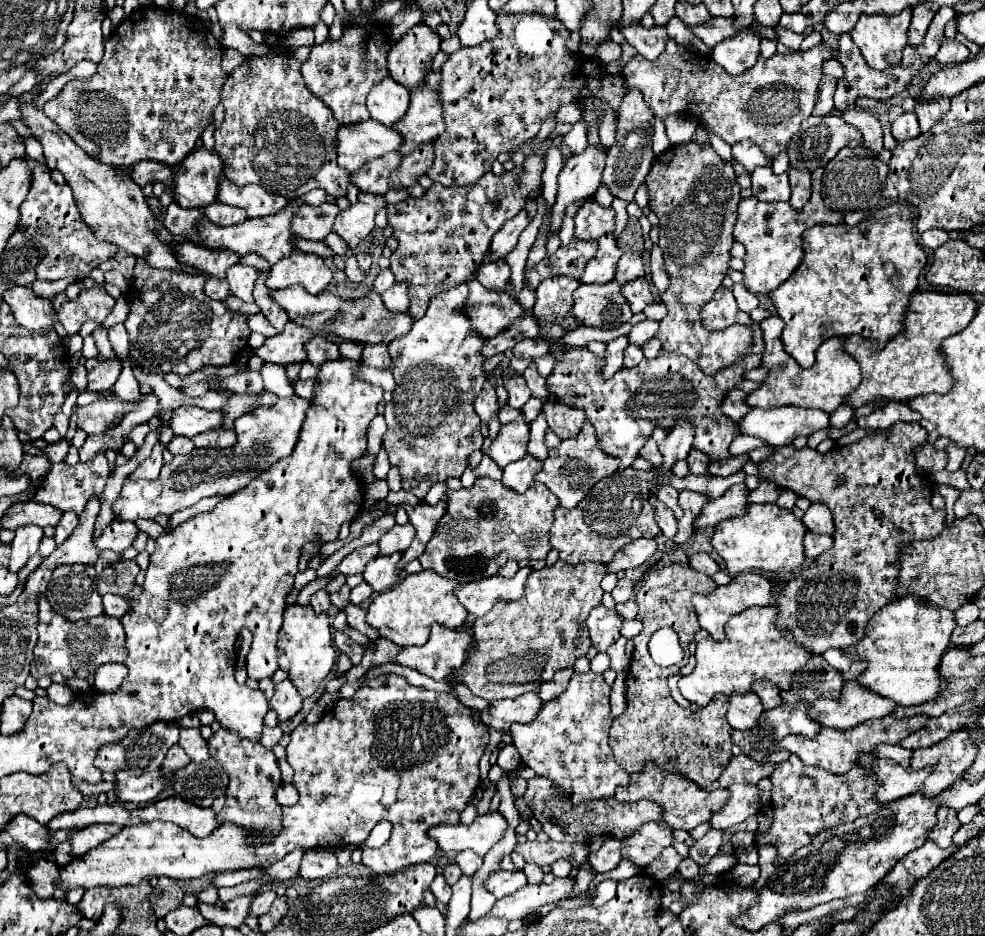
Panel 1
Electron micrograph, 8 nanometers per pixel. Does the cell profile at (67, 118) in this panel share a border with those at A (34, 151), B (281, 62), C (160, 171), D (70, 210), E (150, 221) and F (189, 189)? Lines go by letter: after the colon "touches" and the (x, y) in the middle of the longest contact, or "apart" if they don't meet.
A: apart
B: touches (221, 89)
C: touches (154, 160)
D: apart
E: touches (74, 141)
F: touches (185, 158)

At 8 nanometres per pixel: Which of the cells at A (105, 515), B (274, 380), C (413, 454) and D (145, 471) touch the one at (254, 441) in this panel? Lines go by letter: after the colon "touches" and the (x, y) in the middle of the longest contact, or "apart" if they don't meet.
A: touches (112, 511)
B: touches (286, 396)
C: apart
D: touches (148, 479)

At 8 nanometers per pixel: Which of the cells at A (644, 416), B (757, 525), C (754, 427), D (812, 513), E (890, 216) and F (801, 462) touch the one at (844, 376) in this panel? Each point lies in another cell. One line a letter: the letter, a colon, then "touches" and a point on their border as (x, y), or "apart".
A: touches (762, 352)
B: apart
C: touches (793, 405)
D: apart
E: touches (791, 355)
F: apart

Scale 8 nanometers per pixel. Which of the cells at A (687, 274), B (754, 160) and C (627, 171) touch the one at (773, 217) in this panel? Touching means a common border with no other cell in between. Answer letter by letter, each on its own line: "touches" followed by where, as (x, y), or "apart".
A: touches (736, 219)
B: apart
C: apart

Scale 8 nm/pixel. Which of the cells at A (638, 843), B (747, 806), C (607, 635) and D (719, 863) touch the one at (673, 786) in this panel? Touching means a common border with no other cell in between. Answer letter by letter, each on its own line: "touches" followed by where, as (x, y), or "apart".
A: touches (668, 824)
B: touches (714, 813)
C: apart
D: apart

